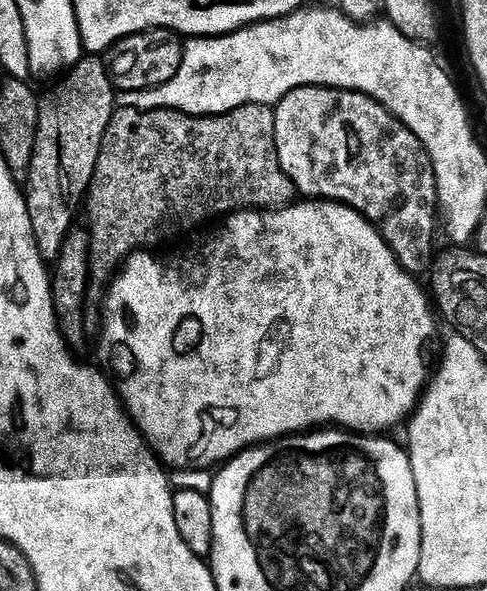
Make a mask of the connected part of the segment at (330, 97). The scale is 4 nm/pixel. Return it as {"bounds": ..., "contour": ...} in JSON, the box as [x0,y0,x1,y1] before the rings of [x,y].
{"bounds":[272,87,390,178],"contour":[[[297,87],[290,91],[272,112],[276,118],[274,141],[278,161],[286,177],[318,178],[322,148],[338,148],[338,144],[386,144],[386,115],[390,112],[363,92],[330,87]]]}

